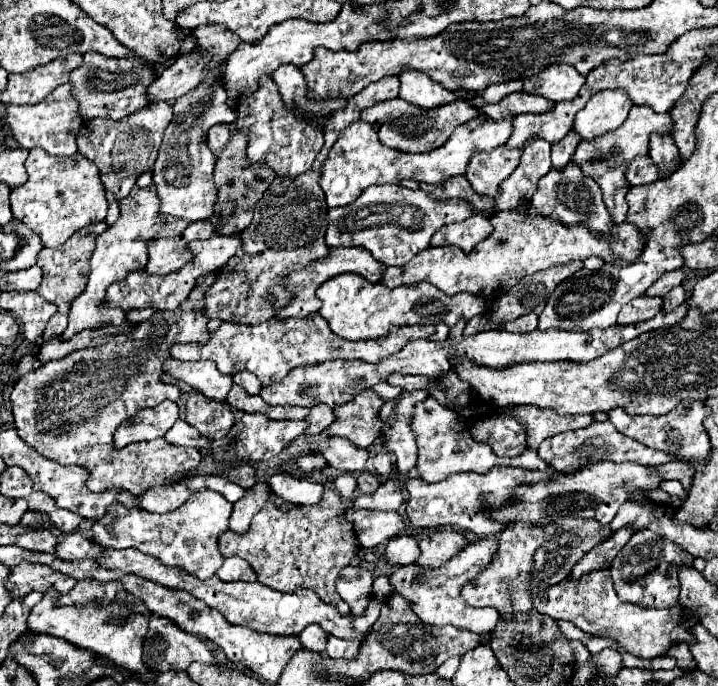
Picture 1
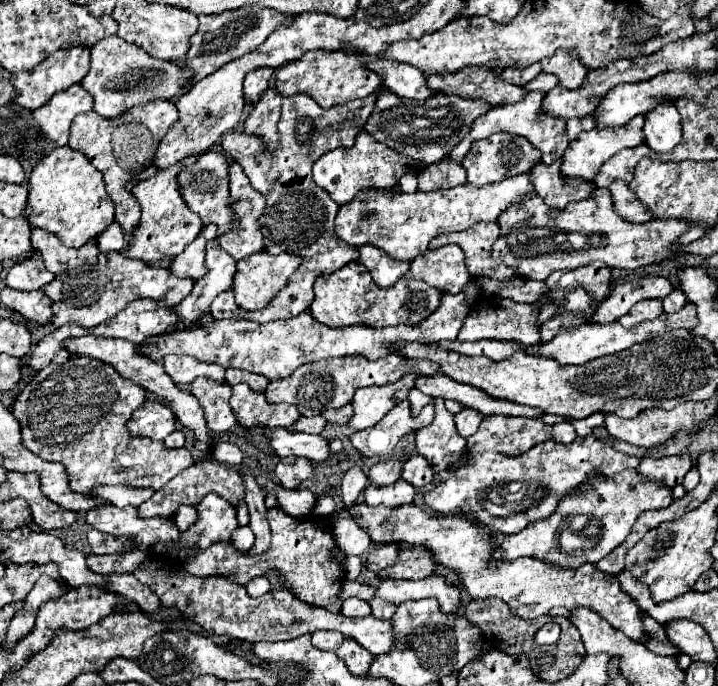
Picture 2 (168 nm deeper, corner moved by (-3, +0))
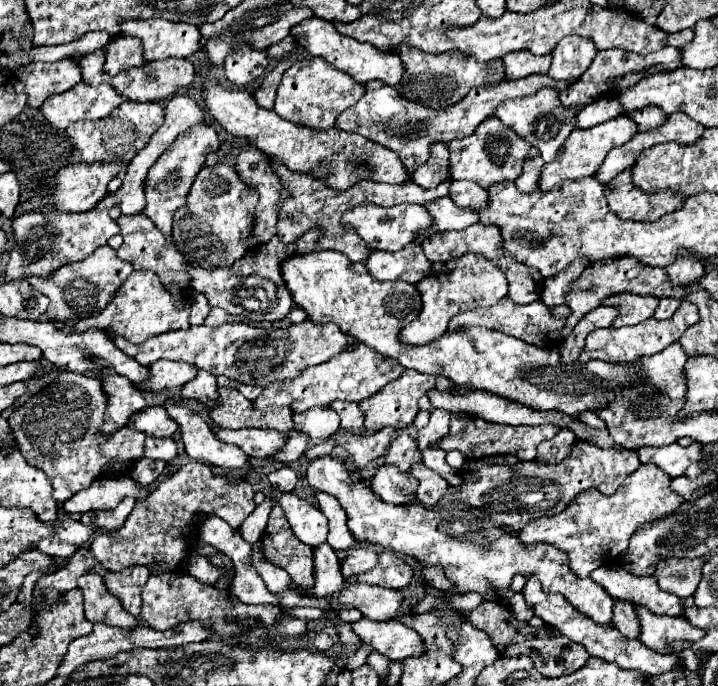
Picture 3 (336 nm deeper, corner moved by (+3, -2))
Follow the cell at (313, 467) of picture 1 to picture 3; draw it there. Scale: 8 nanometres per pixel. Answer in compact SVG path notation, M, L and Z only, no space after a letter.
M288 466L280 468L280 470L274 470L272 474L268 474L268 480L272 484L274 490L280 490L280 492L292 492L294 486L296 486L296 472Z

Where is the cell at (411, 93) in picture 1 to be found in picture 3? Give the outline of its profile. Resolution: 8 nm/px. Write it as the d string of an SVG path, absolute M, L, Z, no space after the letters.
M312 16L312 18L308 18L308 20L304 20L304 22L296 24L296 26L292 26L290 36L296 38L296 42L306 52L310 52L312 56L324 58L328 64L332 64L334 68L350 74L360 84L366 84L370 80L382 80L388 86L400 88L404 66L402 66L400 58L394 52L380 52L378 48L372 48L372 44L364 44L364 42L358 42L358 40L354 40L350 36L344 36L328 20Z

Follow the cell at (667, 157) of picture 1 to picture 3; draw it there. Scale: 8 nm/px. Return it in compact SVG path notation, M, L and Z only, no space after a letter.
M640 108L640 110L628 112L628 114L636 122L640 132L654 130L654 128L658 128L666 120L666 116L664 116L664 112L660 112L660 108Z

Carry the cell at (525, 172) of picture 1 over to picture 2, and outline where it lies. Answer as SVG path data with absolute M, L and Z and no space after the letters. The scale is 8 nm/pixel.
M530 170L484 188L466 184L448 190L412 194L394 190L362 190L362 194L352 202L340 206L336 216L336 234L350 246L372 244L394 260L410 262L418 254L426 252L432 238L446 232L466 230L476 222L494 222L502 212L514 206L514 202L524 202L530 194L534 194Z

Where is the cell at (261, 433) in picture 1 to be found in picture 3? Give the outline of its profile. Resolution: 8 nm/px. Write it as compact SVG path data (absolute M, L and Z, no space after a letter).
M330 406L310 408L308 412L294 414L294 426L296 430L306 432L314 442L326 440L340 430L340 416Z

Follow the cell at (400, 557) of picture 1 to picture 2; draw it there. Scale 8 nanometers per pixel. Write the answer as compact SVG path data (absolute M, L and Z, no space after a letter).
M390 544L390 546L374 546L366 554L364 566L370 572L380 572L380 570L392 566L398 560L398 550L400 550L400 546L394 546L394 544Z

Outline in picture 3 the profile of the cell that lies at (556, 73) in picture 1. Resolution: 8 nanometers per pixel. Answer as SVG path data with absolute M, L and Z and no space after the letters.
M568 36L560 40L552 52L552 66L548 76L554 80L578 80L590 68L596 54L598 48L592 44L592 40Z

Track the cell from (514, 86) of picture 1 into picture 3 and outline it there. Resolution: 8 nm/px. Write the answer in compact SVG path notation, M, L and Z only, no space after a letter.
M518 50L512 54L506 54L504 58L506 66L506 78L516 80L516 76L530 76L530 74L546 74L550 68L550 54L546 56L536 56L528 50Z

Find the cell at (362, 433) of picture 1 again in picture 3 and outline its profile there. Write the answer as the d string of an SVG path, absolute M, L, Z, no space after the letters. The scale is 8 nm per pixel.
M404 370L402 376L398 380L392 380L390 384L386 384L380 392L376 392L376 396L370 396L368 400L362 400L360 402L360 408L362 412L366 414L366 430L370 432L378 432L386 426L392 426L392 428L406 428L408 424L412 424L412 420L416 418L416 412L418 412L418 400L422 396L428 394L430 388L436 388L436 390L450 390L454 386L452 380L444 378L444 376L430 376L430 374L422 374L422 372L416 372L416 370Z

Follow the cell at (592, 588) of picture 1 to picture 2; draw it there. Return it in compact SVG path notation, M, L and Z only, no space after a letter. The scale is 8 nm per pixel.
M356 502L354 506L350 506L348 512L356 520L356 524L370 534L372 542L376 544L408 542L430 548L438 564L444 564L460 572L460 580L472 598L498 596L504 602L508 602L512 614L520 618L538 618L558 606L566 608L568 612L580 606L590 608L598 616L608 620L610 626L622 630L628 638L646 642L646 632L642 630L644 612L638 610L634 598L630 598L630 594L626 594L618 586L618 576L602 574L594 564L584 564L578 570L564 570L534 558L518 558L514 562L490 562L494 550L490 544L490 532L474 526L466 518L432 516L430 512L424 512L414 504L396 506L396 508L386 508L386 506L370 508L364 502Z

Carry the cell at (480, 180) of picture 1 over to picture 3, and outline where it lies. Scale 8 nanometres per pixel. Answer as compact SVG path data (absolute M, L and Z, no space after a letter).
M498 118L484 120L472 136L464 136L460 140L452 140L448 144L450 150L450 174L454 180L472 180L482 188L488 188L494 182L516 180L522 172L522 164L526 158L538 156L538 150L530 146L524 138L520 138L512 128L504 126Z

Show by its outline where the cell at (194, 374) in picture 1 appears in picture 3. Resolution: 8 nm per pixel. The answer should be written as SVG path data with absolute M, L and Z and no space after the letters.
M158 360L150 366L150 376L144 380L144 384L134 384L138 390L144 392L166 392L166 390L178 390L186 382L190 382L196 376L196 366L184 364L184 362L172 362L172 360Z

